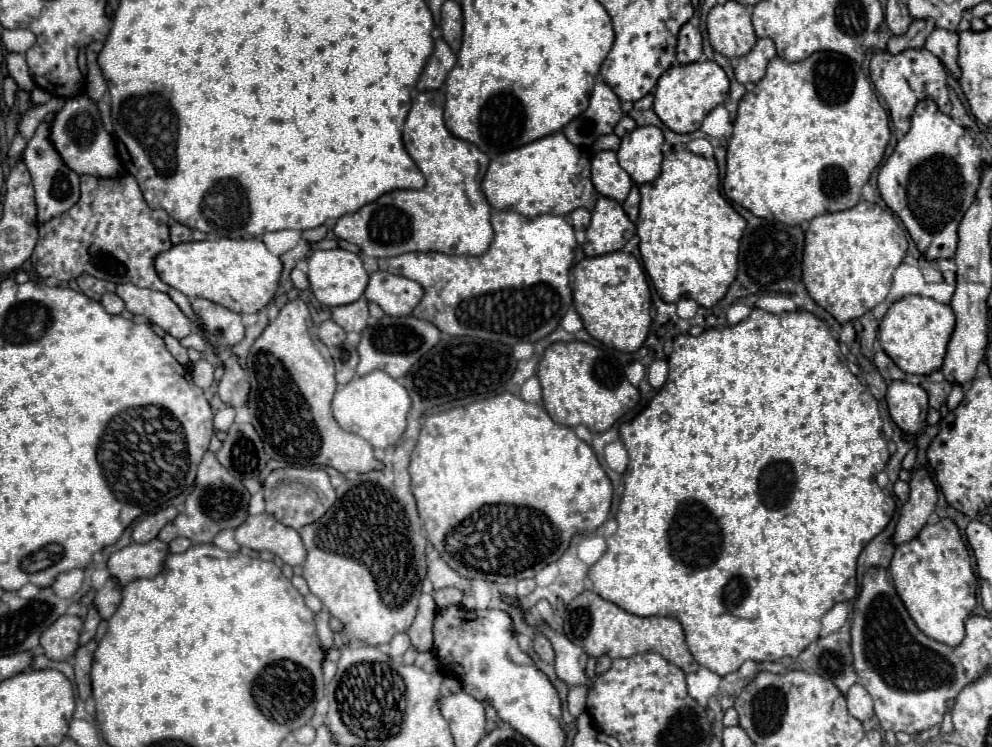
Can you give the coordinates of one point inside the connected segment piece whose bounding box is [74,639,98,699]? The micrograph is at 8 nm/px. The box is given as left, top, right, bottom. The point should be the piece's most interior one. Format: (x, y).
(84, 655)

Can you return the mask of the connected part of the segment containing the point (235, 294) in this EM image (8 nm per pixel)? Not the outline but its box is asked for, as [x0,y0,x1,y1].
[156,239,282,313]

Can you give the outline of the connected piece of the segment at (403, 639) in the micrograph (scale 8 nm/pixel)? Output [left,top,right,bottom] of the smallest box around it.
[388,633,410,657]

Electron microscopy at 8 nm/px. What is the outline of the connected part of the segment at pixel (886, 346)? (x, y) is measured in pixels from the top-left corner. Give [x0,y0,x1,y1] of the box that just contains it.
[880,295,954,375]

